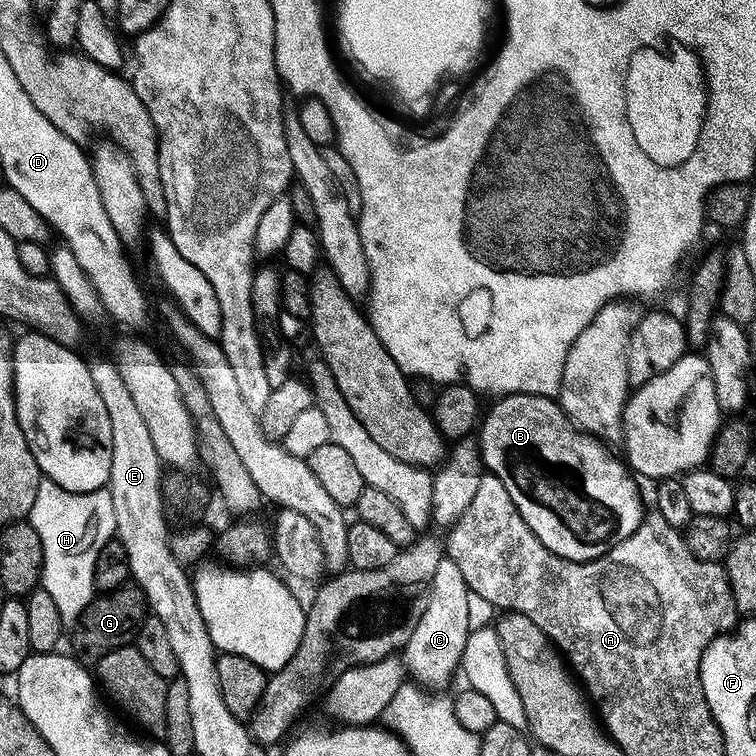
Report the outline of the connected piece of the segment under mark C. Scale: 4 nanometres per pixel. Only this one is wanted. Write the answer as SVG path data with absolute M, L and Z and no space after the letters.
M442 558L428 591L426 610L422 618L418 618L418 626L414 626L402 649L407 675L425 689L443 689L440 687L451 678L452 671L461 667L469 634L469 616L466 611L468 592L468 583L466 578L462 578L462 570L458 570L458 565L452 560Z

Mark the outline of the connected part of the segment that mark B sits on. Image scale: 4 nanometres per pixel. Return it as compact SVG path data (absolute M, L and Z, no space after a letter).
M514 394L501 396L492 409L485 411L478 428L478 443L485 469L506 486L518 514L530 530L554 554L574 562L586 562L606 554L618 542L630 538L646 519L640 488L633 469L611 452L605 441L581 432L551 396Z

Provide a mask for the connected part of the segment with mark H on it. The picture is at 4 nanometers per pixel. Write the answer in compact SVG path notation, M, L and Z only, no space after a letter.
M44 478L38 486L38 498L34 498L30 523L34 526L34 530L38 530L38 538L42 542L44 559L44 568L40 571L42 587L46 590L46 594L50 594L50 598L54 598L64 625L75 625L77 618L84 613L86 606L98 592L94 582L94 562L98 562L98 550L102 550L102 546L106 546L106 542L116 535L112 496L107 487L93 492L71 492Z

